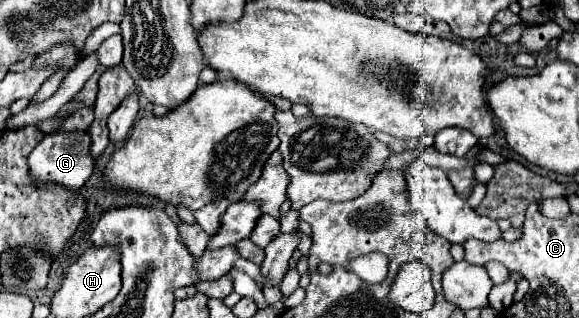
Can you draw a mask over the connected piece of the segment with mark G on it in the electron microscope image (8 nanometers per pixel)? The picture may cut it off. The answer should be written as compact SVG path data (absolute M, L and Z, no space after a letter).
M69 131L69 133L51 133L45 135L39 145L29 155L29 175L35 183L63 185L71 191L79 191L93 171L93 157L89 153L89 135L87 131Z

